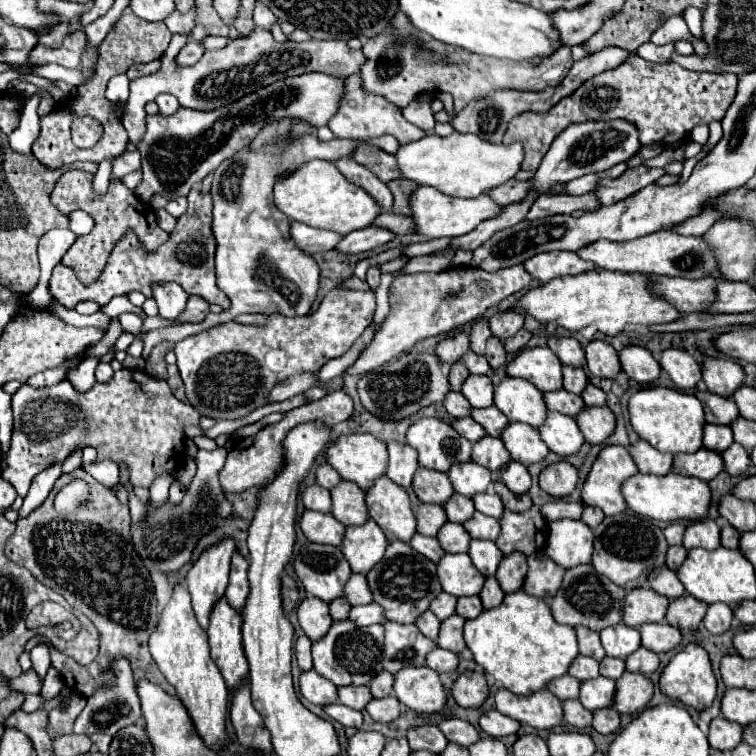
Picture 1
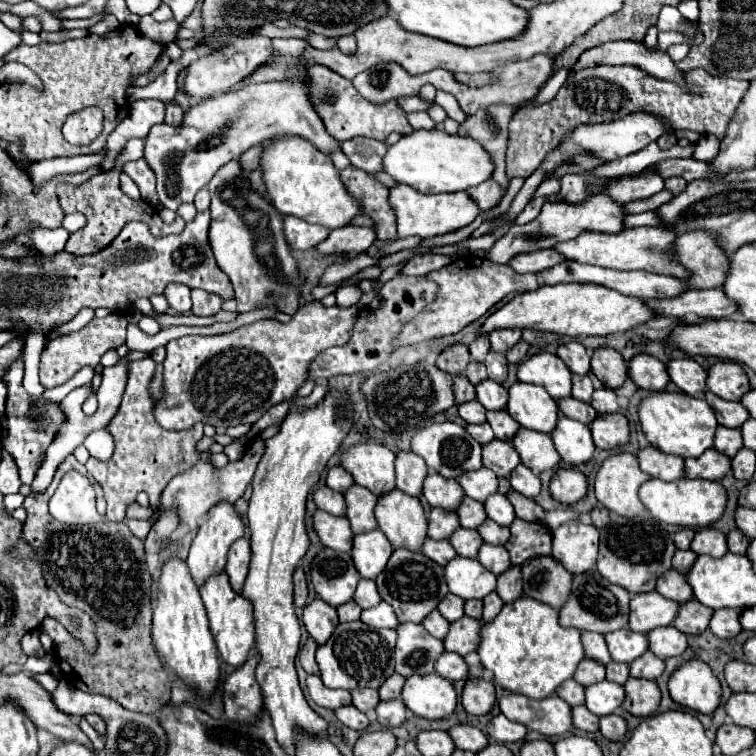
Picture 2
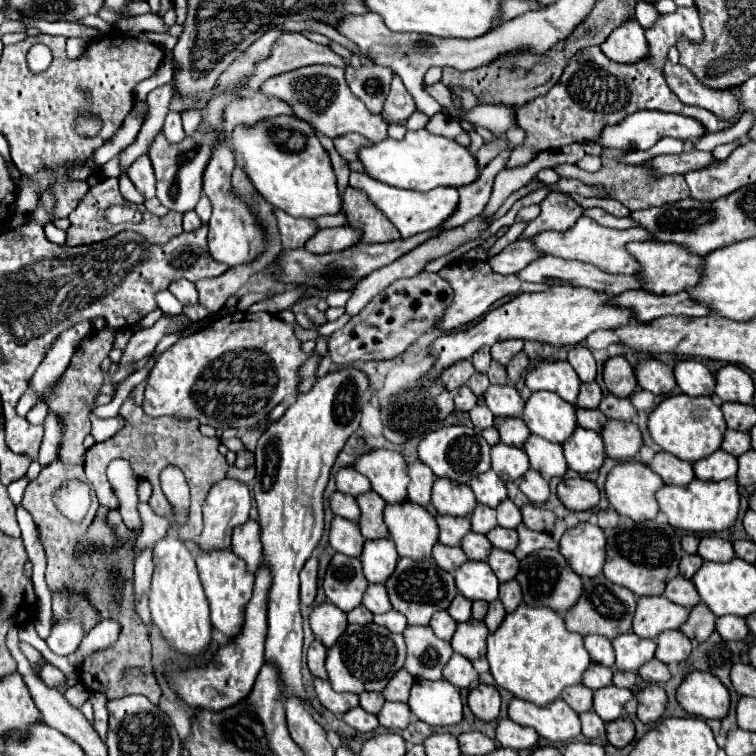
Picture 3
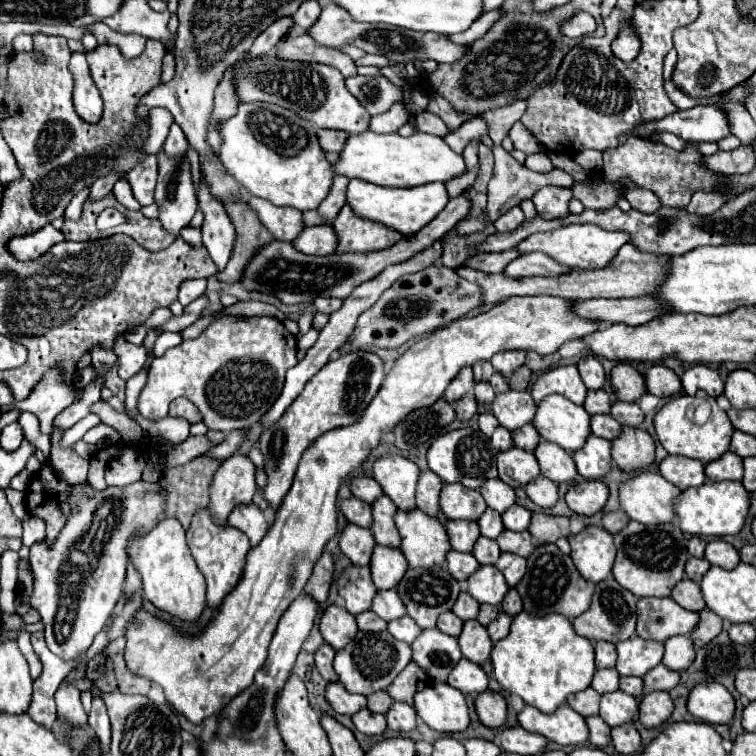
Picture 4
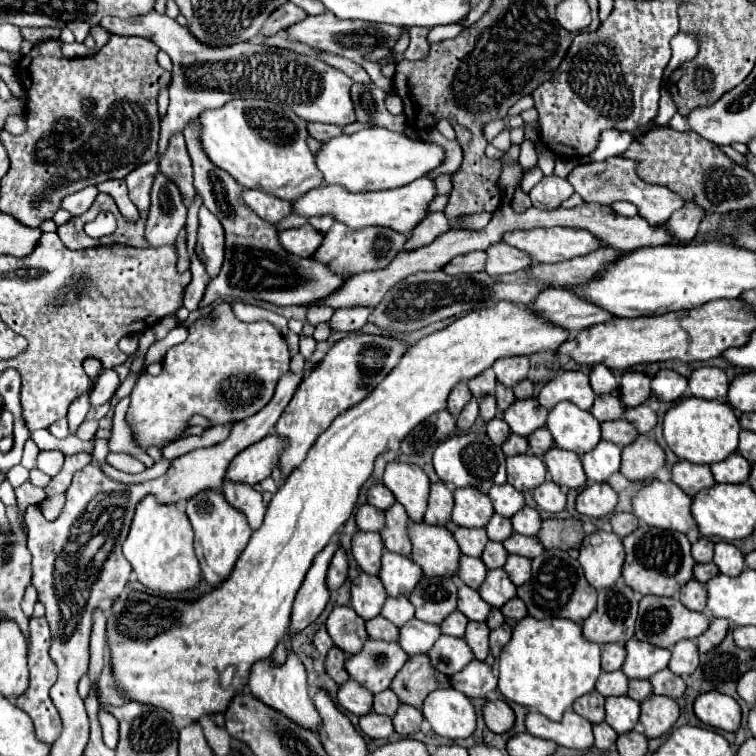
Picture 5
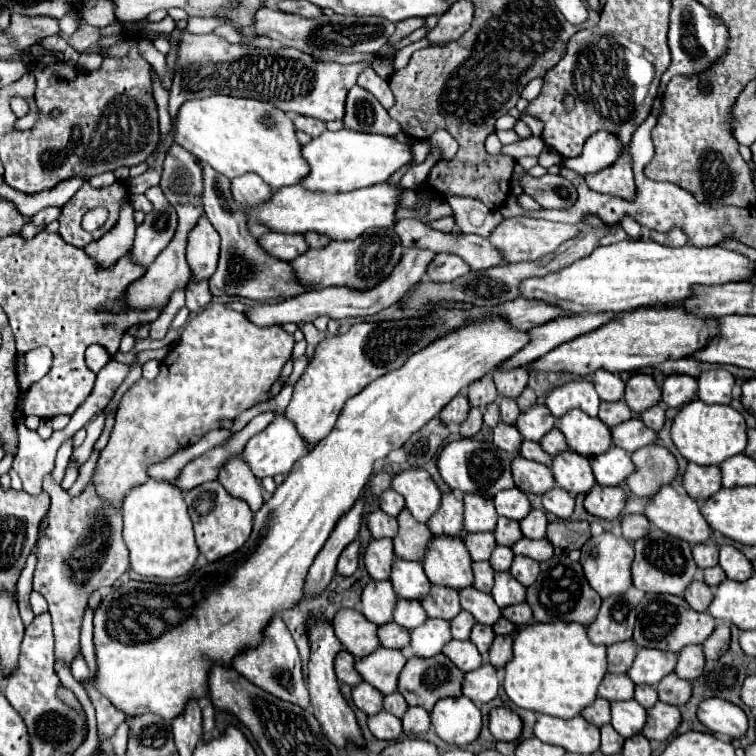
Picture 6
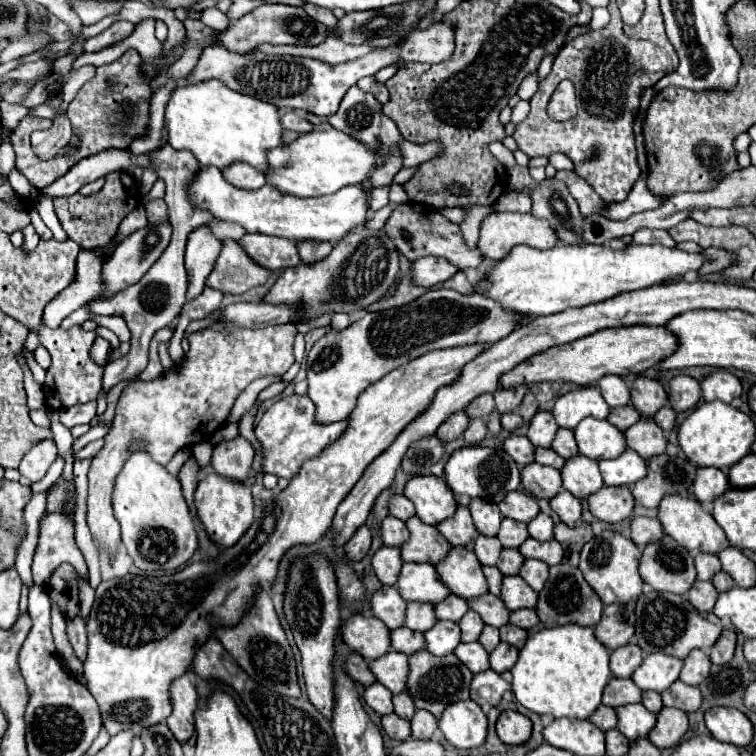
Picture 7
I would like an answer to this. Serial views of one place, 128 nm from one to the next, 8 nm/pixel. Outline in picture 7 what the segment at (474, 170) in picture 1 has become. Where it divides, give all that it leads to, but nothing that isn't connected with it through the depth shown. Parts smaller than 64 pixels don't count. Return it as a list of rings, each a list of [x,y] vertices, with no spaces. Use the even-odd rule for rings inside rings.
[[[312,130],[302,134],[288,148],[274,148],[268,152],[270,172],[266,174],[268,184],[274,184],[280,192],[294,196],[324,196],[338,192],[344,186],[360,184],[370,176],[372,170],[384,164],[384,158],[368,148],[364,142],[354,140],[352,136],[340,130]]]

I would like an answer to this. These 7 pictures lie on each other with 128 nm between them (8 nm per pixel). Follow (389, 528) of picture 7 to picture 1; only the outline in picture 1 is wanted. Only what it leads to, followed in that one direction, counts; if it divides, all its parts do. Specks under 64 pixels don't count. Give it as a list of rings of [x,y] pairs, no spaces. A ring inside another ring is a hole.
[[[318,484],[306,486],[302,490],[302,504],[306,510],[318,510],[318,512],[330,512],[332,508],[332,498],[330,492],[320,488]]]

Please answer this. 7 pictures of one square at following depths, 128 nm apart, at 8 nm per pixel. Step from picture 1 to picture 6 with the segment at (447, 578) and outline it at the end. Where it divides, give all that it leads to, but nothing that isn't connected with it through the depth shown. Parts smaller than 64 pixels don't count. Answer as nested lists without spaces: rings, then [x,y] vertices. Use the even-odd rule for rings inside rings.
[[[496,572],[494,574],[494,586],[492,586],[492,598],[500,608],[520,604],[526,600],[526,588],[516,582],[516,578],[510,576],[510,572]]]

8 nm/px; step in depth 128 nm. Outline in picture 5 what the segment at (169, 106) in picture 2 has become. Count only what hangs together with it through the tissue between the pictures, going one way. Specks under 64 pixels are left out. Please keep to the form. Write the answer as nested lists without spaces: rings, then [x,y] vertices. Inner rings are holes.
[[[178,132],[172,136],[166,152],[160,156],[160,170],[178,184],[180,192],[184,194],[186,206],[192,204],[194,200],[194,184],[192,184],[192,162],[186,150],[184,136]]]

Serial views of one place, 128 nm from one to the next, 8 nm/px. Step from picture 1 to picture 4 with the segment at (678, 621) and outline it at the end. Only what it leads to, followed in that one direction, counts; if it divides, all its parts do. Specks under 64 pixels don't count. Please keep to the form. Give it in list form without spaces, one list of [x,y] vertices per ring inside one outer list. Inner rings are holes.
[[[708,608],[700,610],[700,622],[692,630],[692,642],[694,642],[694,646],[702,648],[712,638],[716,638],[722,632],[722,628],[724,628],[724,620],[720,616],[712,614],[712,610],[708,610]]]

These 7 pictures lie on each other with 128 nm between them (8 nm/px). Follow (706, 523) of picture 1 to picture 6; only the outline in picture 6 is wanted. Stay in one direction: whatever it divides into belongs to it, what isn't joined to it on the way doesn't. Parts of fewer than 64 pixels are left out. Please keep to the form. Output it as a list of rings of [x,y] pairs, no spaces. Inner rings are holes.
[[[722,546],[720,548],[720,562],[718,564],[722,566],[722,570],[726,572],[726,576],[730,580],[744,582],[754,574],[750,560],[746,560],[746,556],[740,550],[736,550],[734,546]]]

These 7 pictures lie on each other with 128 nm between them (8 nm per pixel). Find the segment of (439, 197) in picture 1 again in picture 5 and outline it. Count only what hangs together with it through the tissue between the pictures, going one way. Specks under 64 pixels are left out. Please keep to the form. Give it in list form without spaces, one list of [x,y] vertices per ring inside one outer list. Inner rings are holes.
[[[420,178],[420,180],[414,180],[412,184],[402,186],[402,188],[376,190],[376,192],[348,192],[348,190],[340,188],[338,184],[332,184],[332,186],[326,184],[326,186],[320,186],[312,192],[304,194],[292,206],[294,206],[294,214],[306,216],[306,218],[332,214],[338,222],[342,222],[354,230],[368,228],[368,226],[382,226],[382,228],[390,228],[390,230],[408,234],[426,218],[428,206],[434,198],[436,198],[434,180]]]

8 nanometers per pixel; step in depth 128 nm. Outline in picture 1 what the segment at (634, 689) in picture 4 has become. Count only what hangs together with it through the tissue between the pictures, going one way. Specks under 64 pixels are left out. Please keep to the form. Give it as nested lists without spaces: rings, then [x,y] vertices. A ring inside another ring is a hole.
[[[606,656],[606,658],[600,662],[600,674],[606,676],[606,678],[612,678],[612,680],[618,680],[624,670],[626,670],[626,666],[624,666],[624,660],[620,660],[620,658],[610,658],[610,656]]]

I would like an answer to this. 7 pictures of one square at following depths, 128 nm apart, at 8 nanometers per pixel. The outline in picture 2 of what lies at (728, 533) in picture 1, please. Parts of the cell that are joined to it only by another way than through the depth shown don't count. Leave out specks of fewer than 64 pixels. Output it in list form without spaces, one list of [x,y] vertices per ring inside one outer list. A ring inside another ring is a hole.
[[[732,530],[726,538],[728,542],[728,550],[734,552],[734,554],[746,554],[746,548],[750,544],[750,540],[740,532],[740,530]]]

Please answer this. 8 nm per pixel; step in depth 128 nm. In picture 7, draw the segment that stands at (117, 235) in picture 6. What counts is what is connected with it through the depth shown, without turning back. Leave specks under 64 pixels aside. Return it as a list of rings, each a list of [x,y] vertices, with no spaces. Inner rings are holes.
[[[116,238],[110,240],[108,246],[94,250],[80,250],[76,264],[76,280],[60,292],[44,310],[44,324],[50,328],[58,328],[60,322],[70,316],[80,306],[92,302],[100,294],[100,268],[112,256],[116,246]]]

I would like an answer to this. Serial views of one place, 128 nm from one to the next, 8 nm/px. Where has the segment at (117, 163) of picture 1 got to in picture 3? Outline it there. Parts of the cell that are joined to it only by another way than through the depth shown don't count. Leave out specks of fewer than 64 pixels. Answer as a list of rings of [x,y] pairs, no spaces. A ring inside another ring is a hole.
[[[140,156],[136,160],[136,164],[132,164],[132,168],[128,168],[128,178],[134,182],[134,186],[138,188],[138,192],[148,200],[154,198],[154,170],[152,170],[152,162],[148,160],[148,156]]]

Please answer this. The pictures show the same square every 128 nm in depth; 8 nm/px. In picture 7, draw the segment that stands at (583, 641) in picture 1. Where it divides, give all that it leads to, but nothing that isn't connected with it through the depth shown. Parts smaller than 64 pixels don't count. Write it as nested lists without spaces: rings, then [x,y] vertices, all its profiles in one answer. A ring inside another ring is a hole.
[[[634,642],[620,646],[610,654],[610,670],[616,678],[630,678],[632,672],[640,666],[640,662],[642,662],[642,650]]]

